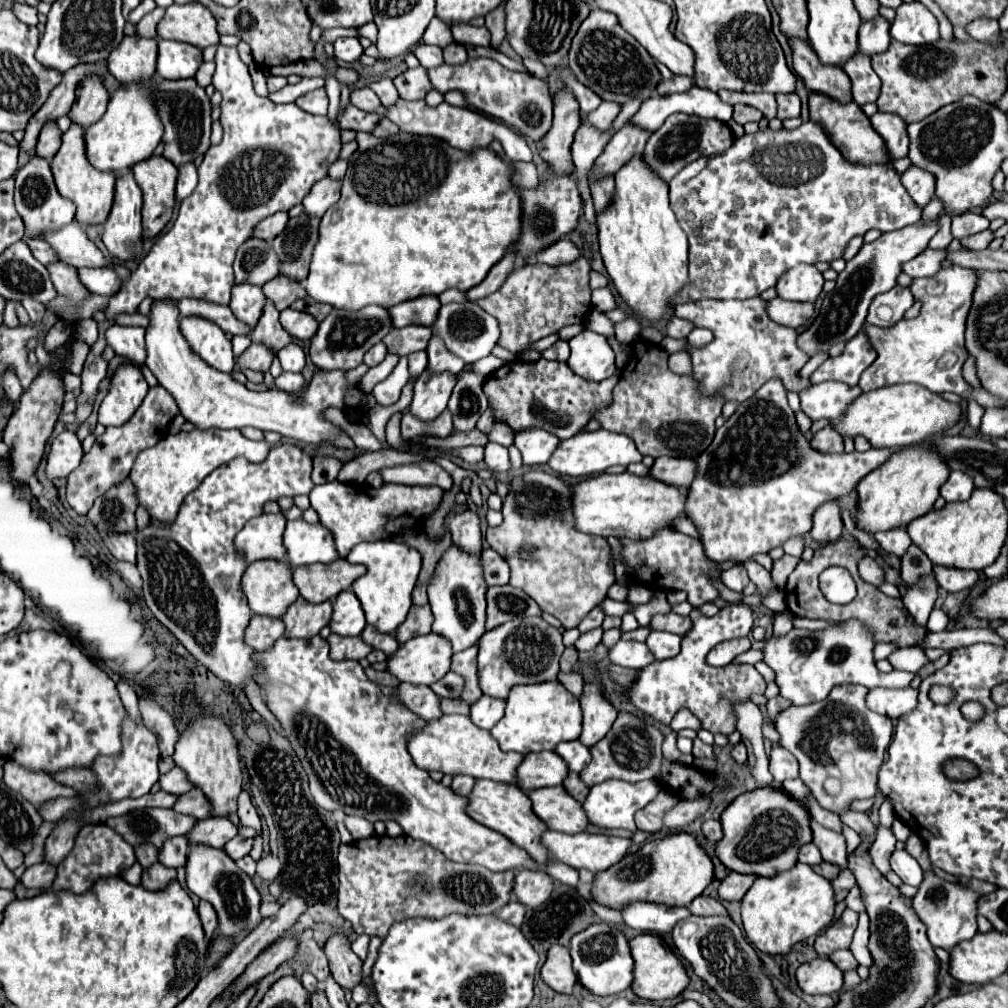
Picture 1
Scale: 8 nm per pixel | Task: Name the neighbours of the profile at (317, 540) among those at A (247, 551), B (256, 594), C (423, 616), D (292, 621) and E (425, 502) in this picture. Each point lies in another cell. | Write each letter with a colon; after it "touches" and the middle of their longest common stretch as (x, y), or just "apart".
A: touches (282, 541)
B: touches (286, 565)
C: apart
D: apart
E: touches (332, 537)

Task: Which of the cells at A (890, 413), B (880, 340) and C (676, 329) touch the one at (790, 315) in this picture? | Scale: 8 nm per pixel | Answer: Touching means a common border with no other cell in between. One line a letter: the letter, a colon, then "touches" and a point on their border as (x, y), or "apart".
A: apart
B: apart
C: apart

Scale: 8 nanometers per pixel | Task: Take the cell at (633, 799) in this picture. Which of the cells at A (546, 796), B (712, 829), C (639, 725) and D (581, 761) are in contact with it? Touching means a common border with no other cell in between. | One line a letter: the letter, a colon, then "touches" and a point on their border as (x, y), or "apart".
A: touches (584, 813)
B: apart
C: touches (622, 780)
D: apart

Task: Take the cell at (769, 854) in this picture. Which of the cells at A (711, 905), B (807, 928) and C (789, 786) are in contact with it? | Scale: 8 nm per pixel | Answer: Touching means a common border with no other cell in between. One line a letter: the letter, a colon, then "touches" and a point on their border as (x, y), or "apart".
A: apart
B: touches (777, 873)
C: touches (791, 796)

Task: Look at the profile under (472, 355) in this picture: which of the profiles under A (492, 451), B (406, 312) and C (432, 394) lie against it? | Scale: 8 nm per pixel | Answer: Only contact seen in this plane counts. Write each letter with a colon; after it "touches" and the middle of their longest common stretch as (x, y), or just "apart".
A: apart
B: touches (435, 316)
C: apart

